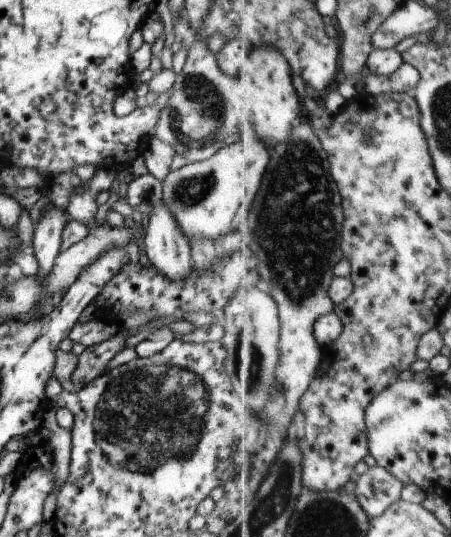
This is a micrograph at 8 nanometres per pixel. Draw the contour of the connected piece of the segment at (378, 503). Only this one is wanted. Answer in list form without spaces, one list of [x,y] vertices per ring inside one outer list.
[[[378,465],[368,469],[357,482],[356,496],[371,520],[384,516],[388,509],[402,500],[405,482]]]

